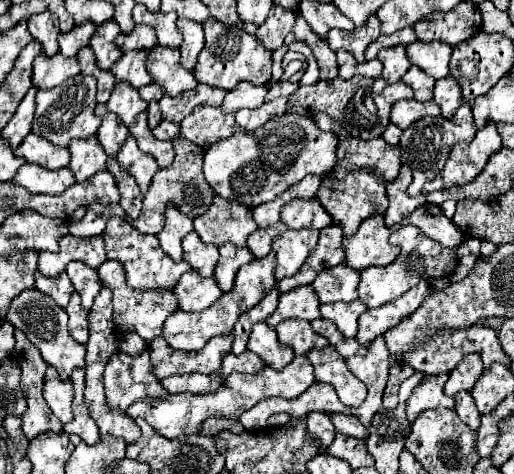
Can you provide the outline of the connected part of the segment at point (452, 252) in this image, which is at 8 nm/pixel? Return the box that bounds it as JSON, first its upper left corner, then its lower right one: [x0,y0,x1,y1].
[358,228,458,308]

